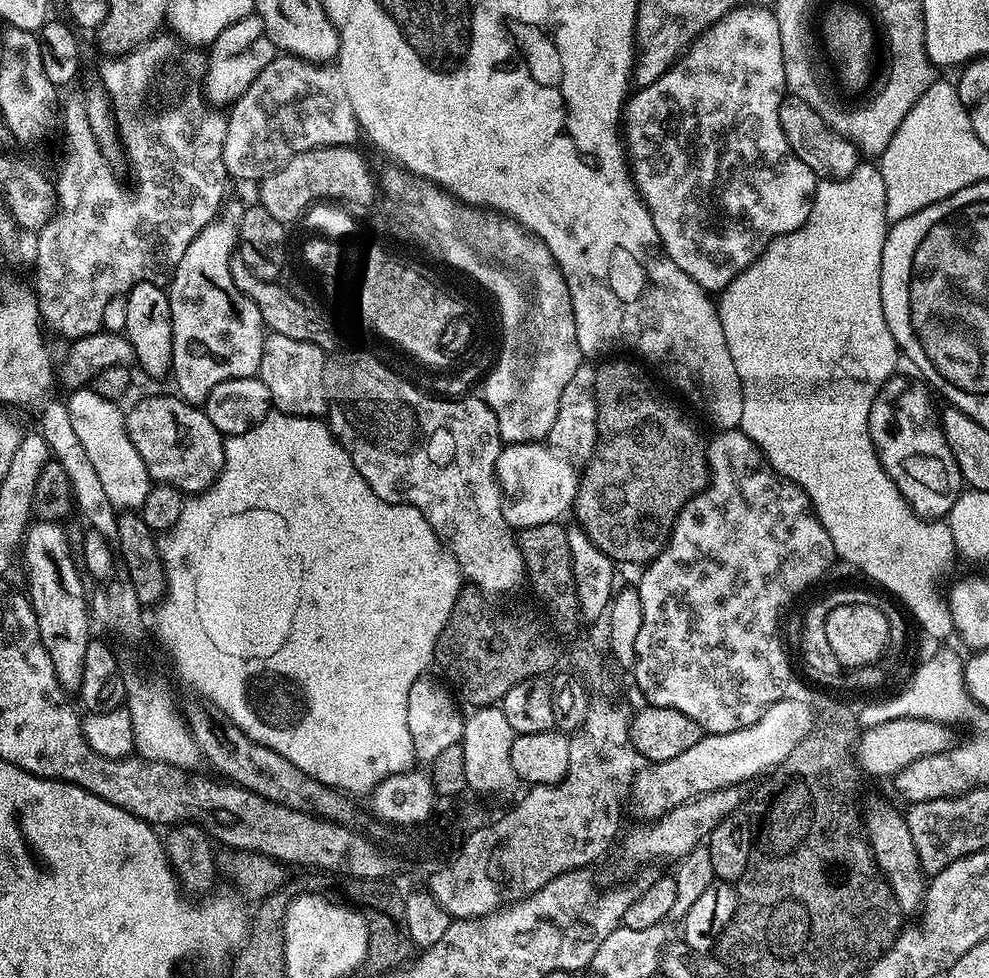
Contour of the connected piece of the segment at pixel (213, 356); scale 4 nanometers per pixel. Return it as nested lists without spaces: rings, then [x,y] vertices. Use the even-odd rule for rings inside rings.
[[[215,218],[203,228],[194,240],[186,246],[186,252],[182,254],[182,258],[178,262],[178,266],[174,269],[171,277],[166,285],[168,294],[168,310],[169,318],[172,320],[172,370],[170,373],[171,379],[176,379],[175,391],[179,393],[183,399],[187,400],[189,404],[197,406],[203,405],[205,398],[210,394],[210,390],[214,390],[214,386],[218,386],[227,380],[237,380],[238,378],[246,378],[247,376],[255,377],[260,370],[260,363],[262,362],[262,350],[264,349],[264,338],[266,335],[266,327],[263,322],[262,314],[254,301],[247,297],[234,284],[231,278],[231,260],[234,253],[237,251],[236,246],[236,226],[237,221],[222,220],[222,218]]]

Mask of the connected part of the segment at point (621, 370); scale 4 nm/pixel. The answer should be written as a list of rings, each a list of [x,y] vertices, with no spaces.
[[[608,358],[605,364],[597,363],[595,365],[596,377],[594,378],[594,392],[596,394],[596,405],[598,406],[598,438],[596,439],[596,449],[592,455],[590,466],[592,468],[583,469],[582,475],[579,477],[576,485],[576,502],[574,505],[574,513],[576,512],[575,523],[583,529],[590,538],[590,542],[594,542],[594,546],[598,546],[598,550],[602,550],[602,554],[606,554],[617,565],[623,564],[640,564],[647,565],[651,562],[660,551],[666,546],[666,542],[672,533],[678,514],[699,493],[704,491],[708,485],[708,452],[707,439],[700,438],[696,433],[696,428],[671,404],[668,400],[663,400],[646,381],[640,376],[632,373],[632,368],[624,360],[616,360],[620,358]]]

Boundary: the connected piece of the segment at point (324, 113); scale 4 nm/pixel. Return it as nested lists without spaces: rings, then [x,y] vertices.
[[[277,54],[270,66],[266,66],[266,70],[262,70],[262,74],[258,74],[258,78],[250,82],[250,86],[231,105],[227,117],[222,162],[233,181],[259,182],[274,174],[286,162],[290,162],[290,158],[306,150],[329,148],[335,144],[352,146],[357,143],[355,140],[361,139],[362,136],[360,123],[354,114],[354,106],[350,106],[350,98],[346,95],[346,82],[339,67],[332,62],[315,64],[313,60],[287,54]]]

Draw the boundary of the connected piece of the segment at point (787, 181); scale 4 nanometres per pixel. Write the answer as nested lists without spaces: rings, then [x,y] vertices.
[[[753,6],[750,8],[737,8],[733,12],[729,12],[710,27],[692,44],[692,47],[672,65],[670,70],[666,70],[666,74],[662,74],[650,86],[641,88],[631,93],[630,99],[626,104],[626,113],[623,115],[622,122],[626,127],[626,151],[632,169],[632,181],[636,184],[637,190],[640,192],[640,199],[644,205],[648,207],[650,218],[654,222],[654,230],[658,230],[658,238],[660,244],[664,247],[664,253],[674,262],[674,266],[678,266],[678,270],[682,270],[682,274],[686,274],[690,278],[694,278],[694,282],[698,282],[698,286],[702,286],[704,291],[709,294],[719,293],[728,283],[738,274],[742,274],[742,270],[746,270],[753,264],[759,256],[763,254],[770,246],[770,242],[774,238],[778,238],[787,232],[798,230],[806,222],[806,218],[812,209],[812,195],[816,192],[818,177],[814,174],[814,170],[810,170],[810,166],[806,166],[806,162],[802,162],[802,158],[798,158],[798,154],[794,154],[790,150],[790,146],[786,142],[786,134],[782,134],[782,122],[778,122],[778,110],[782,106],[782,102],[786,98],[786,70],[782,66],[782,45],[778,34],[778,22],[771,7],[759,8]]]

